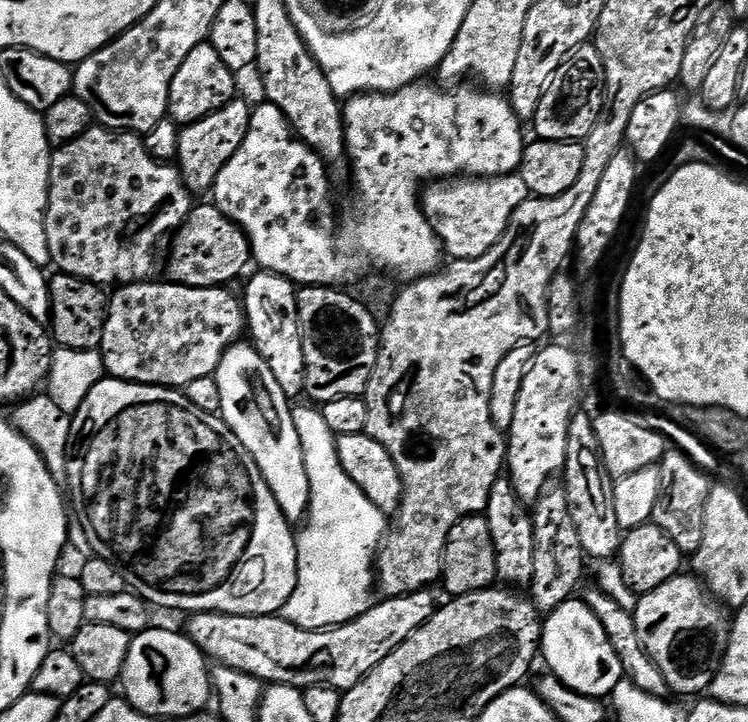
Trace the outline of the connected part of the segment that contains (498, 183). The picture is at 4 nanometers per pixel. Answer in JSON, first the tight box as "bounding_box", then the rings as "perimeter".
{"bounding_box":[422,174,530,260],"perimeter":[[[519,174],[493,178],[456,178],[451,182],[436,182],[422,192],[424,217],[436,231],[441,249],[452,260],[473,260],[486,254],[504,236],[514,210],[530,199],[526,182]]]}

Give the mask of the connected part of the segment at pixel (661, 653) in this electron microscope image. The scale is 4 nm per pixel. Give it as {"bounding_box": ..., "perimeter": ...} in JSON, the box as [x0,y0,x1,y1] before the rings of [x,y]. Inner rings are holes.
{"bounding_box":[634,574,730,697],"perimeter":[[[692,574],[670,578],[653,592],[643,593],[637,599],[634,613],[636,633],[654,666],[662,670],[662,678],[666,678],[673,693],[699,697],[711,689],[712,679],[724,660],[724,651],[728,649],[730,616],[727,614]]]}

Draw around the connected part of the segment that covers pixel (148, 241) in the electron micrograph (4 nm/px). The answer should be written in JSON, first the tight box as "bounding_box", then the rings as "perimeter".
{"bounding_box":[46,126,194,286],"perimeter":[[[93,126],[68,144],[61,144],[52,153],[46,240],[52,264],[63,275],[76,276],[101,286],[123,286],[149,279],[152,272],[152,251],[165,236],[171,237],[186,222],[194,207],[193,193],[188,191],[179,167],[172,162],[155,160],[148,153],[143,139],[135,132]]]}

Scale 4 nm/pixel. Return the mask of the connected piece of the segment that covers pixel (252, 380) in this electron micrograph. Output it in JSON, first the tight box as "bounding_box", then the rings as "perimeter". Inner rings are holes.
{"bounding_box":[215,342,312,522],"perimeter":[[[248,342],[229,346],[216,368],[215,378],[220,395],[219,415],[254,458],[284,515],[289,521],[296,522],[299,516],[301,519],[308,511],[312,487],[304,461],[304,447],[294,426],[290,398],[282,386],[278,386],[274,374],[270,374],[270,366],[266,366],[260,351]]]}

